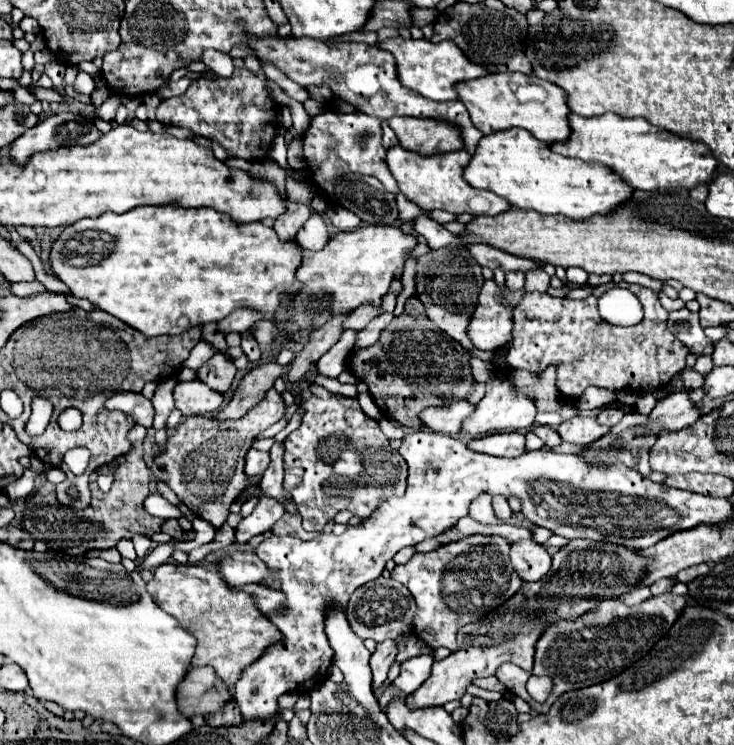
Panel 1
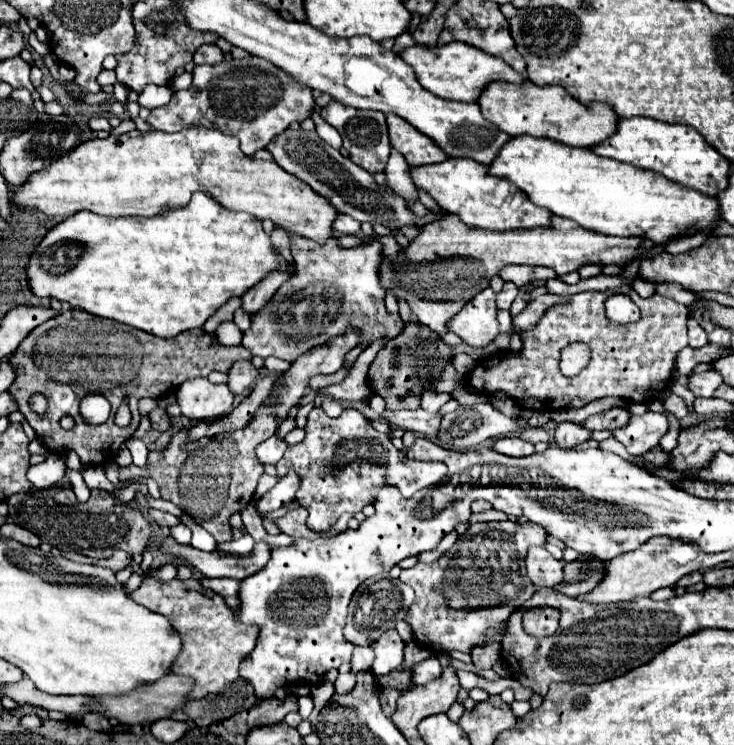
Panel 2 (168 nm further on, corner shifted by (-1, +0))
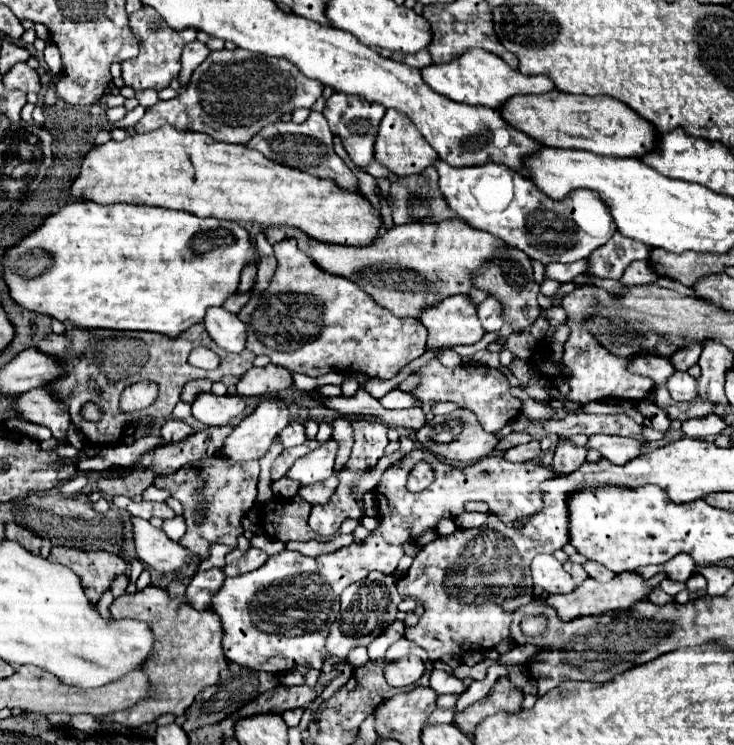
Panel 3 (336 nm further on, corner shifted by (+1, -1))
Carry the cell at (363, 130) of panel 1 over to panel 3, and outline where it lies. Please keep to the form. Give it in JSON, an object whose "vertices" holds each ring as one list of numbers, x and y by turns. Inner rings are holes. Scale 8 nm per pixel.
{"vertices":[[332,94,326,100,326,108,324,108,324,118,330,124,330,130,334,136,338,136,348,152,348,156,352,158,352,162,356,166,366,166,374,160,374,138,380,126,380,120,384,116,386,108,378,102,366,102,358,96,348,96,348,94]]}

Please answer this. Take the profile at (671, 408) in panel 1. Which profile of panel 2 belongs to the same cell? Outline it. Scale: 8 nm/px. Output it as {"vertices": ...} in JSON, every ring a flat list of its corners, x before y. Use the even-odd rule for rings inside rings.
{"vertices":[[646,411,644,415,630,417,628,425,614,431,614,437,628,449,632,455,644,455,652,447,658,445,658,441,668,431,668,417,664,413]]}

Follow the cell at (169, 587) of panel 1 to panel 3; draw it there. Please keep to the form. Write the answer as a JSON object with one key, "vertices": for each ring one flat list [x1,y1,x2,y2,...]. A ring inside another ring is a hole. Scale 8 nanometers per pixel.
{"vertices":[[148,586,142,592,118,596,110,606,110,614,118,620,134,618,150,626,154,634,154,646,142,664,142,670,150,680,150,694,136,702,138,706,106,714,98,718,100,722,116,722,126,728,138,728,168,712,182,716,192,706,202,688,218,682,220,672,226,670,226,658,222,652,222,624,218,622,218,616,210,610,194,610,190,604,186,604,184,596,172,600,166,590]]}

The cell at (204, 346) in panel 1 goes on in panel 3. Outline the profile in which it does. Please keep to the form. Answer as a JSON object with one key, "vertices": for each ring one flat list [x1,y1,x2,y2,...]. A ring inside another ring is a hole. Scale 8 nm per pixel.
{"vertices":[[282,240,274,244,274,256,278,268,268,288,250,298,248,304,238,312,238,318,248,330,248,350,254,354,268,352,266,356,272,360,272,364,306,376,322,376,328,372,360,372,368,378,392,380,404,366,426,352,426,328,418,318,398,318,386,308,378,306,366,292,354,286,354,282,322,272,318,266,306,260,306,254,294,240]]}

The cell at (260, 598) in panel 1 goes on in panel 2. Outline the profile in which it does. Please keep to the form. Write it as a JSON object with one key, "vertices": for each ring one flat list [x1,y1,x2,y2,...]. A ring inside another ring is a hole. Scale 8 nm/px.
{"vertices":[[202,579,202,583,206,585,206,589,214,589,216,593,224,595,228,605,236,611,236,605,240,605,240,599,236,593,236,581,232,581,232,579]]}

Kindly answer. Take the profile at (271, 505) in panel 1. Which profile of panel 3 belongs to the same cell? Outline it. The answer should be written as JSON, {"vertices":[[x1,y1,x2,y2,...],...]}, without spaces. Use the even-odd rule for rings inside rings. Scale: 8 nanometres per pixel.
{"vertices":[[328,440,320,448,298,458,294,466,288,470,288,476,300,480,302,486,312,484,312,482,322,482,330,478,334,472,336,452,338,452,338,444,334,440]]}

